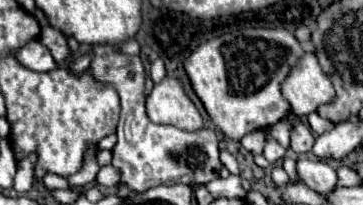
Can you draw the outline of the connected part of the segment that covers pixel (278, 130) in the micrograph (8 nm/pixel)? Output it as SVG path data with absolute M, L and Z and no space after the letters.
M281 121L281 123L275 123L273 127L267 129L267 133L277 139L285 149L289 149L289 143L291 143L291 131L293 131L293 123L291 121Z

